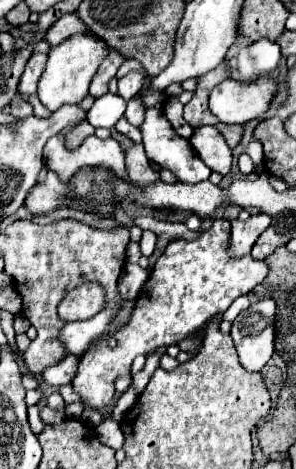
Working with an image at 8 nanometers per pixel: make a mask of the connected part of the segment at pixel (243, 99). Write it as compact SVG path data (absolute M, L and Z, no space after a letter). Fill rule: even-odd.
M225 79L219 83L211 97L209 109L221 123L243 125L251 119L259 119L275 93L275 83L271 79L259 79L259 83L237 83L235 79Z

